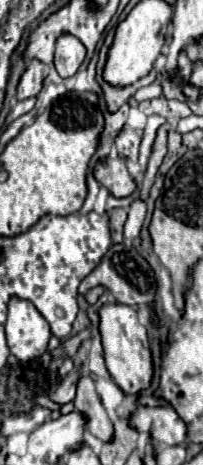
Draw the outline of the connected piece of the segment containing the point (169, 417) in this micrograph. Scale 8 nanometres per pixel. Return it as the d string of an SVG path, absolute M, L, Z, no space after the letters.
M139 406L131 414L129 424L133 424L137 432L147 432L153 442L161 442L167 446L185 444L187 440L185 422L169 406L155 406L155 408Z

